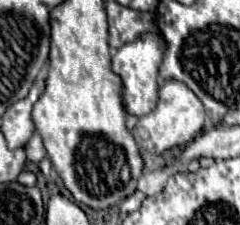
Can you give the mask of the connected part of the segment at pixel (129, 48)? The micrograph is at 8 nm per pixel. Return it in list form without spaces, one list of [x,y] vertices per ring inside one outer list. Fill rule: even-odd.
[[[145,33],[141,35],[137,41],[123,45],[115,55],[113,55],[113,71],[117,75],[121,75],[123,83],[125,83],[125,107],[129,115],[145,115],[149,111],[153,111],[153,107],[157,107],[157,91],[159,91],[159,83],[157,83],[157,75],[159,75],[159,65],[165,53],[165,39],[159,33]]]

